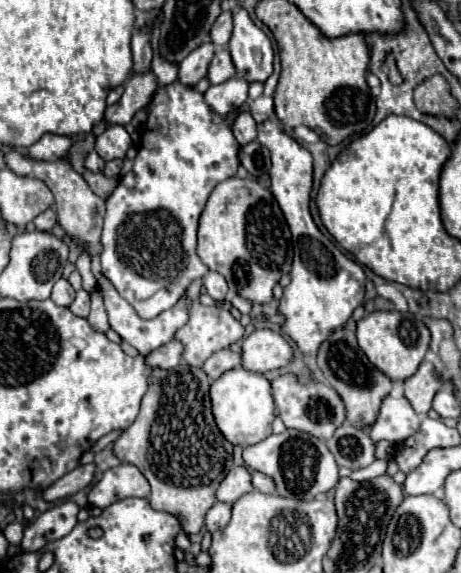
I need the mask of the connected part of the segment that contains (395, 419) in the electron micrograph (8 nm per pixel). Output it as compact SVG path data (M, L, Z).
M395 382L388 397L382 399L378 417L372 425L366 427L366 433L370 435L372 441L390 441L390 443L402 443L406 437L414 435L418 431L418 425L422 417L414 413L410 401L406 397L393 395L403 395L404 388L401 382Z

